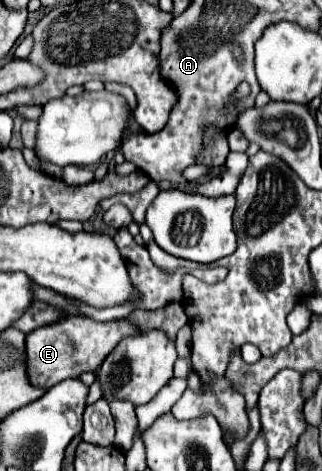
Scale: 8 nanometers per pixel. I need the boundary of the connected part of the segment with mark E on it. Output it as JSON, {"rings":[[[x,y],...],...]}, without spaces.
{"rings":[[[66,317],[54,325],[46,325],[42,329],[36,329],[32,333],[28,333],[26,339],[26,359],[28,359],[28,379],[30,385],[42,387],[42,389],[50,389],[52,385],[68,379],[68,377],[78,377],[80,373],[86,371],[96,371],[102,361],[108,357],[108,353],[124,339],[124,337],[134,337],[138,335],[138,327],[134,327],[128,321],[108,321],[108,323],[100,323],[94,321],[90,317]]]}

